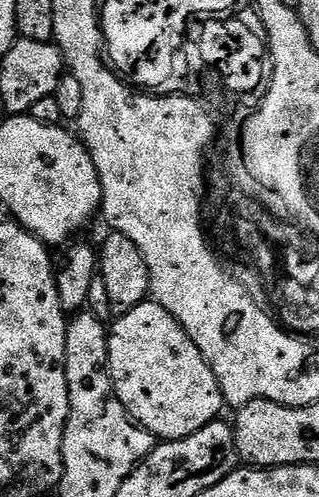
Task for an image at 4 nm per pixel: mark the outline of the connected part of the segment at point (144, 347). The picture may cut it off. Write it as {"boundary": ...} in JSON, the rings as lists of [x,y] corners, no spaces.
{"boundary":[[[154,301],[138,304],[111,324],[108,372],[116,396],[132,420],[160,441],[198,433],[198,429],[217,422],[220,410],[226,407],[222,389],[198,345],[190,341],[175,317]]]}

